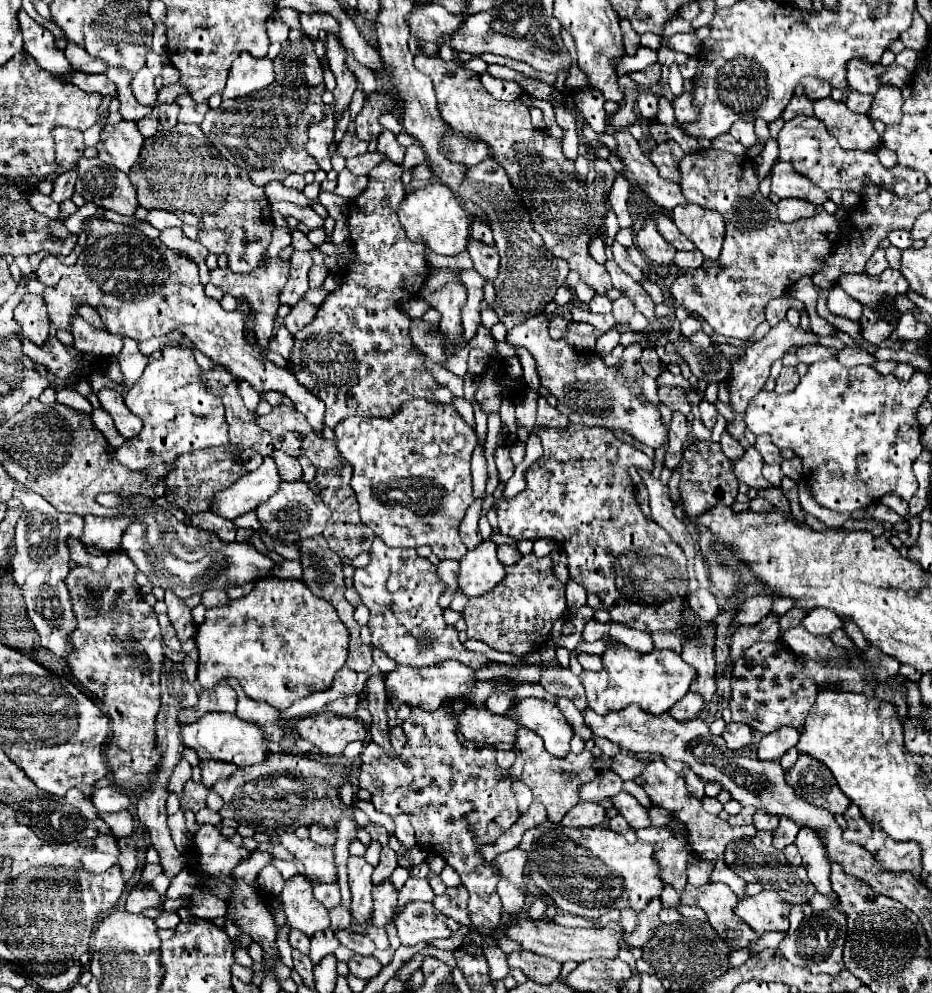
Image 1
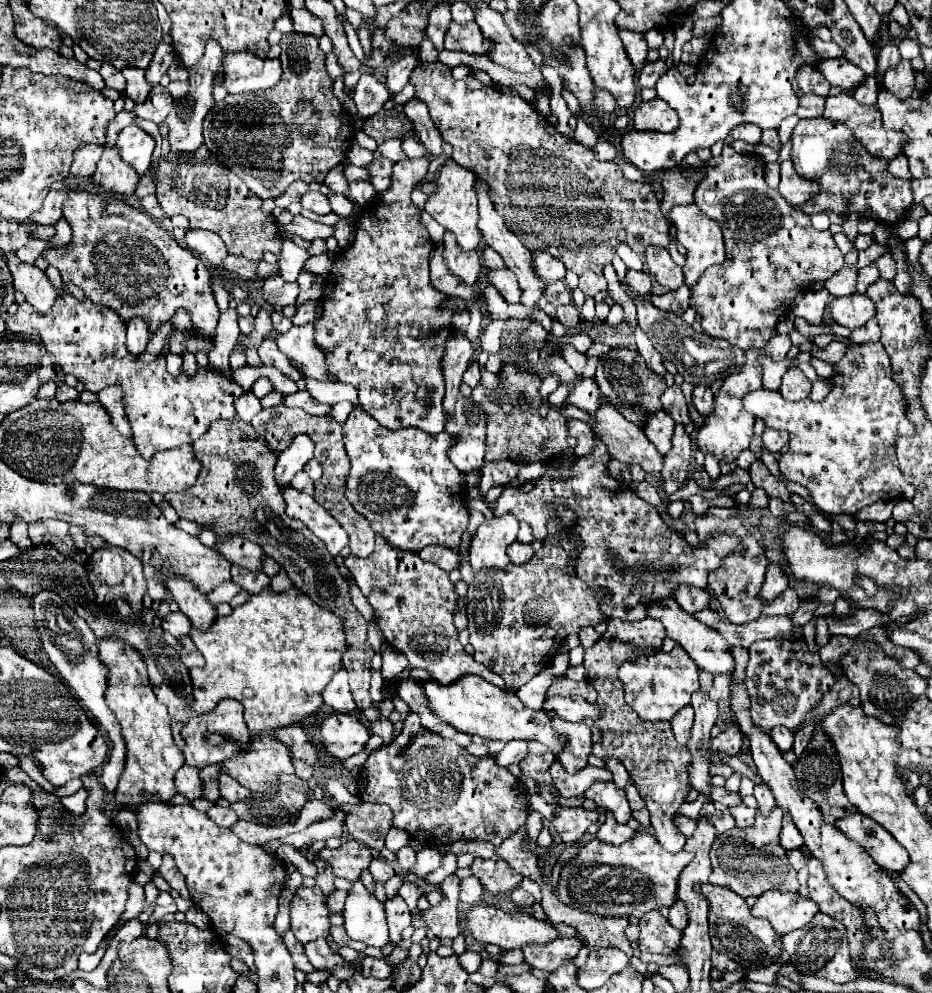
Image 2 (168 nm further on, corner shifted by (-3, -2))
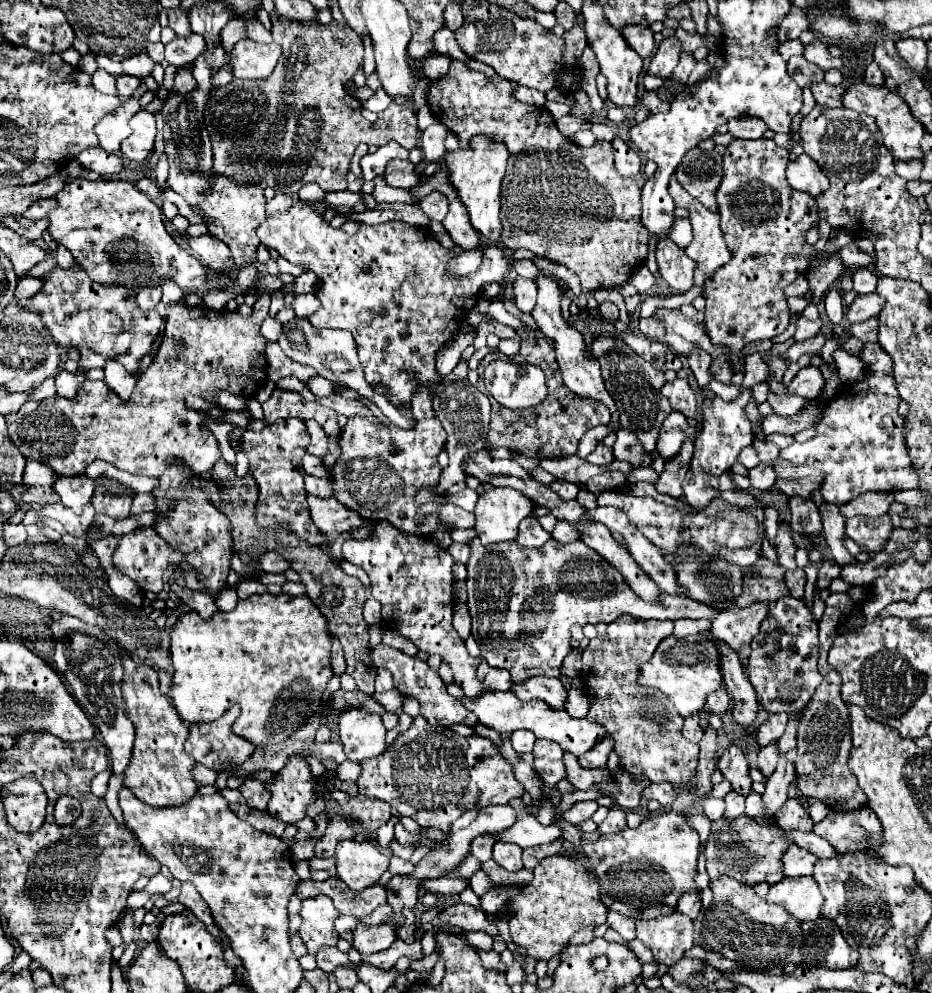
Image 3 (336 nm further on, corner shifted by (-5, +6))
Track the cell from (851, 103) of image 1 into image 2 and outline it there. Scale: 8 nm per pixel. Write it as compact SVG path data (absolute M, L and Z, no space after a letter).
M866 76L862 84L854 90L854 98L860 104L876 104L876 96L878 96L878 82L874 76Z

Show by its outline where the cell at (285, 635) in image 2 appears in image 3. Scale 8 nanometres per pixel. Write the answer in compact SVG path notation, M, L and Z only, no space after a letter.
M270 592L254 594L246 600L238 600L232 612L216 612L210 618L202 618L190 610L180 616L170 638L176 672L168 696L174 700L180 718L188 722L212 722L222 716L232 702L238 702L242 712L234 730L254 746L278 744L304 726L308 718L320 710L320 696L334 676L330 666L332 636L328 620L306 596L290 596L284 592L278 596Z

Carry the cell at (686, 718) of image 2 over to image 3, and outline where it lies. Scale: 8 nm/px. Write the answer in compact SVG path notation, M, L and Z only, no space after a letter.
M692 714L692 716L688 716L688 718L684 720L682 734L684 734L684 738L690 740L690 742L698 742L698 740L702 738L702 728L700 728L698 720L700 720L698 714Z

